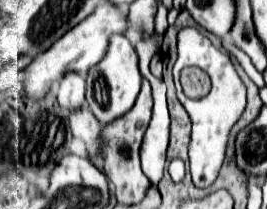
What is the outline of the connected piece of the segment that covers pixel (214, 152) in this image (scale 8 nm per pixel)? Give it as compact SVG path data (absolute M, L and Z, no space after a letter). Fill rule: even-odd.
M185 27L179 33L179 59L175 63L175 85L177 85L177 97L193 121L189 141L189 173L197 187L209 187L217 179L217 173L223 165L229 129L235 125L235 121L241 117L245 109L245 85L235 73L229 55L225 51L215 49L207 36L197 27ZM189 65L203 69L211 77L211 91L201 99L189 99L181 89L179 71Z

